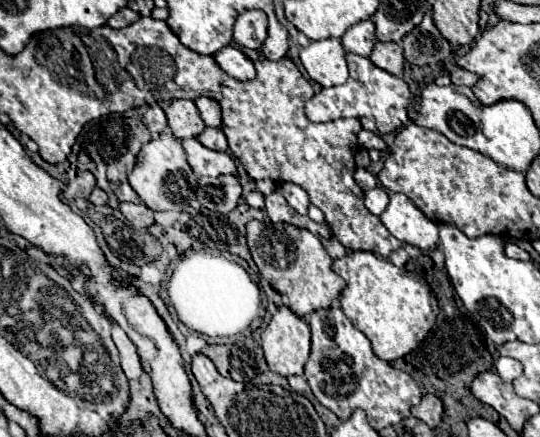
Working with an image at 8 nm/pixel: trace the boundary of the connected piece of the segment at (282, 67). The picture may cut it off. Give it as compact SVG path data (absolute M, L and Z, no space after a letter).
M141 16L135 24L129 24L127 28L109 28L99 26L95 30L97 34L105 36L109 44L117 52L119 64L131 74L135 80L137 88L141 90L151 90L151 94L157 100L175 100L175 98L197 98L197 96L209 96L219 102L222 112L221 129L225 132L229 140L229 150L231 154L243 164L247 174L253 180L263 180L269 178L273 182L293 182L301 186L307 194L313 206L323 210L325 220L333 232L333 236L347 248L347 250L369 250L377 256L387 258L393 250L403 248L403 242L399 242L387 228L381 224L377 216L367 212L363 204L363 190L355 184L353 174L355 174L355 152L359 148L357 144L357 134L361 132L361 122L359 118L341 118L337 122L325 122L325 124L315 124L307 120L305 116L305 102L312 98L315 93L312 85L299 68L287 58L287 60L267 60L254 61L257 68L257 75L253 80L235 80L227 76L211 56L197 54L189 48L185 48L179 38L169 30L169 26L163 20L155 18L145 18Z

